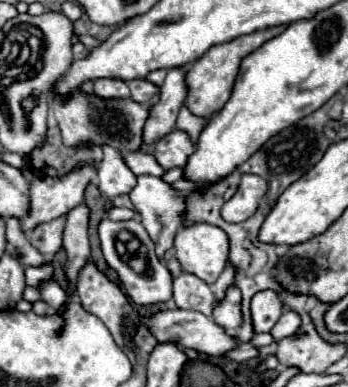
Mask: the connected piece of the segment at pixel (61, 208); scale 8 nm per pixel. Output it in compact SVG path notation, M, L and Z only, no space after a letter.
M79 164L69 174L59 178L37 176L31 184L31 216L27 216L23 232L29 234L35 224L53 220L79 206L83 202L85 186L93 180L95 174L95 164Z

